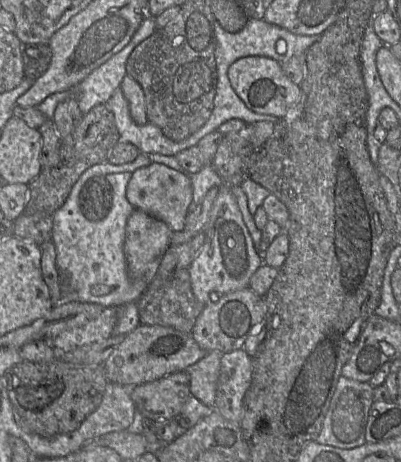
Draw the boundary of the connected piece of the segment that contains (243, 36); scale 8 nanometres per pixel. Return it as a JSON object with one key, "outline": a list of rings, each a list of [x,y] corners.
{"outline":[[[248,19],[245,27],[237,33],[227,32],[215,20],[214,30],[216,35],[215,59],[217,58],[217,51],[220,51],[220,56],[223,58],[228,58],[225,66],[226,75],[230,65],[239,58],[262,56],[282,63],[294,55],[305,54],[307,49],[320,38],[320,35],[297,35],[282,27],[267,23],[263,19]]]}

